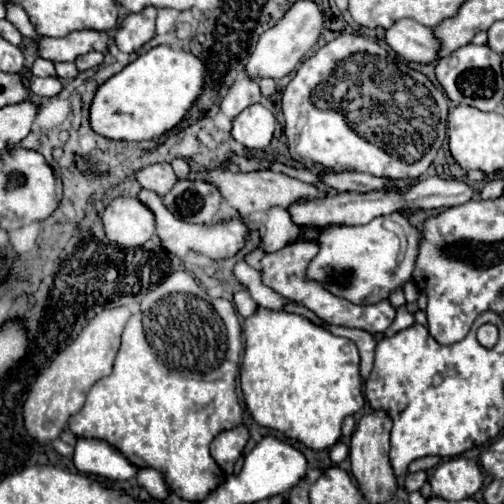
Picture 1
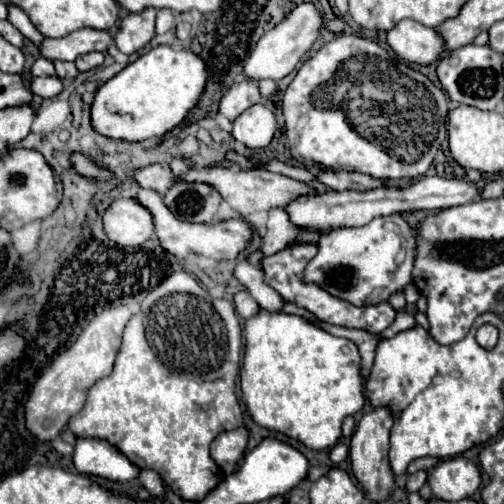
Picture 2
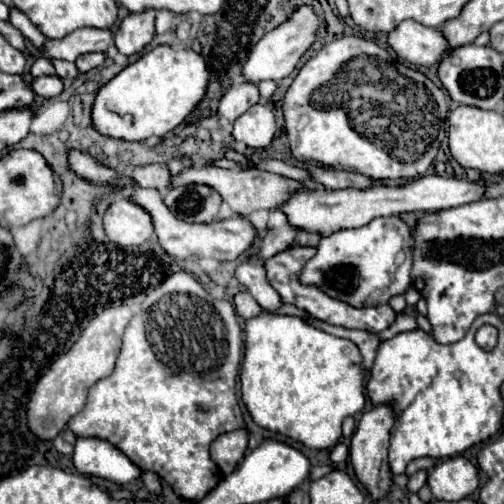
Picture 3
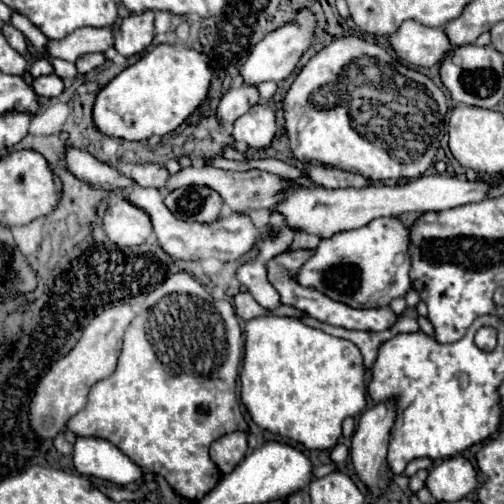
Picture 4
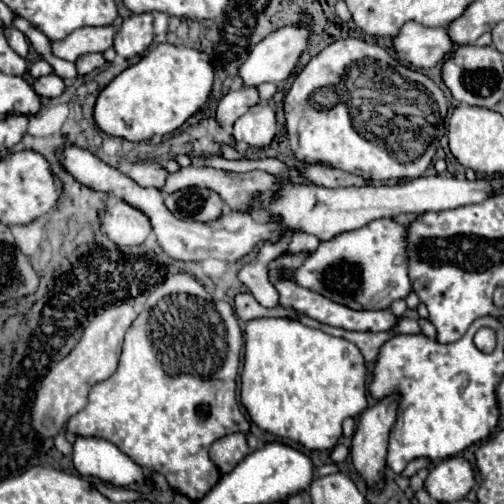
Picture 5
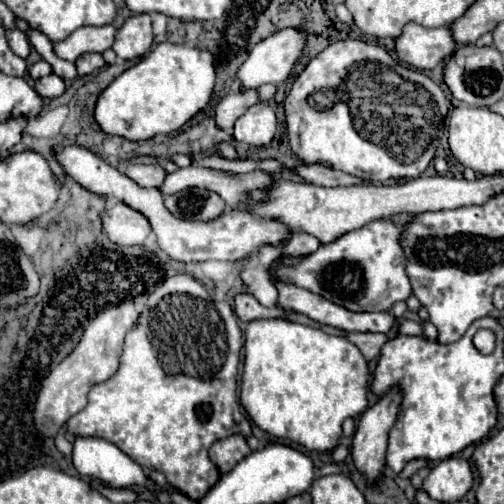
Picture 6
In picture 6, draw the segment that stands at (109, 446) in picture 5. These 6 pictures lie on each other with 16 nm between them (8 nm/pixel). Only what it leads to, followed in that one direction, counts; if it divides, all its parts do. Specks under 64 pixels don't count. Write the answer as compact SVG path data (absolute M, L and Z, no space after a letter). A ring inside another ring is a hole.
M76 438L72 462L80 476L98 478L114 488L144 484L150 490L158 490L156 482L132 458L104 438Z

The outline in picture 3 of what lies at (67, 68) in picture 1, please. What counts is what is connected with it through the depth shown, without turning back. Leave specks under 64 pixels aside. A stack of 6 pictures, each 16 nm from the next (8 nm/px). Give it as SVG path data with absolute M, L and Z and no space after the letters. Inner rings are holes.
M52 60L54 68L56 68L56 76L60 76L62 80L74 80L78 76L78 68L74 66L74 62L64 62L64 60Z

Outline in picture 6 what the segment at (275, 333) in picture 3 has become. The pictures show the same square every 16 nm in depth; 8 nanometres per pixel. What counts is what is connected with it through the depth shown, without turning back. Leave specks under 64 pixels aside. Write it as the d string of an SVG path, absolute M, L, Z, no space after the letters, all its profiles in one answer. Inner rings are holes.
M284 318L252 320L246 324L240 402L252 422L268 434L288 438L308 450L332 450L342 436L342 422L350 416L360 416L368 406L368 366L360 350L342 336L330 336Z

